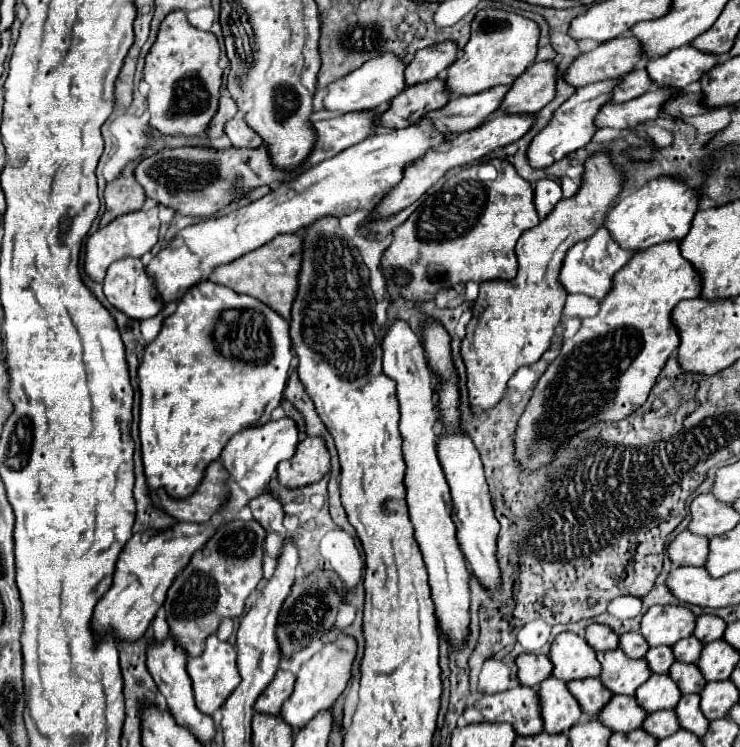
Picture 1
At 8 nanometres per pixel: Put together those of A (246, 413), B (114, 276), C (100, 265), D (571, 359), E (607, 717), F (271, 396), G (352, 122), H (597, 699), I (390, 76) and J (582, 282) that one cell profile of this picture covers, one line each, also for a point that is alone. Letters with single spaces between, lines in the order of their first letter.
A F
B
C
D
E
G
H
I
J

